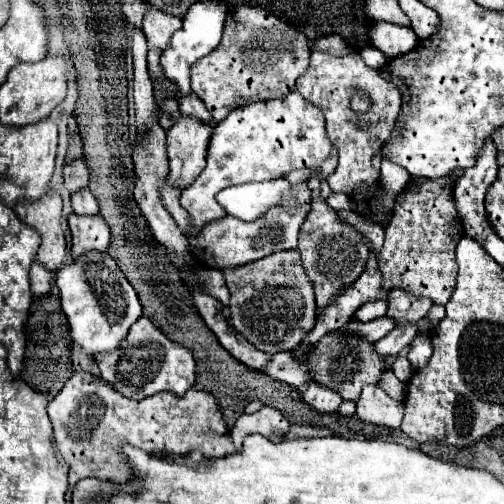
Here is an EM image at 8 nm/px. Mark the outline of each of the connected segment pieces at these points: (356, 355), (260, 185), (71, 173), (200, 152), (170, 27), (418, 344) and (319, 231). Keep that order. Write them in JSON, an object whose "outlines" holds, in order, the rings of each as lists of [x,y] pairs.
{"outlines":[[[[338,330],[328,332],[314,346],[314,350],[306,362],[310,368],[312,382],[338,392],[342,396],[342,400],[350,400],[350,402],[358,402],[362,386],[370,384],[370,382],[378,382],[380,376],[390,368],[386,358],[376,354],[376,348],[372,342],[368,342],[366,338],[356,336],[356,334],[340,334]]],[[[286,178],[228,186],[216,196],[216,200],[230,216],[246,222],[264,216],[270,208],[276,206],[284,206],[292,214],[300,210],[300,204],[294,196],[294,184]]],[[[76,160],[76,162],[64,166],[64,184],[70,192],[80,192],[80,190],[88,188],[88,182],[90,182],[90,172],[88,172],[84,160]]],[[[180,116],[180,120],[166,130],[170,176],[174,184],[180,184],[180,188],[186,188],[204,170],[212,132],[212,122],[194,116]]],[[[148,6],[148,12],[142,20],[142,30],[148,40],[148,72],[152,82],[160,82],[166,86],[170,94],[178,94],[178,88],[174,82],[170,82],[164,76],[164,70],[160,66],[160,56],[164,48],[170,44],[172,34],[182,26],[182,20],[176,16],[170,16],[162,10],[156,10],[154,6]]],[[[420,334],[416,336],[416,340],[410,344],[410,352],[408,352],[408,360],[410,364],[420,370],[428,364],[432,356],[432,342],[430,342],[430,336],[428,334]]],[[[316,178],[308,180],[308,188],[312,192],[312,202],[310,202],[312,210],[308,212],[300,228],[298,250],[302,256],[304,268],[314,282],[316,304],[320,312],[320,308],[328,306],[332,292],[338,292],[340,288],[344,288],[344,284],[350,284],[352,280],[356,280],[356,276],[360,276],[368,258],[368,248],[362,244],[362,234],[356,232],[350,224],[344,224],[344,220],[338,218],[336,210],[330,208],[328,202],[320,198],[320,182]]]]}

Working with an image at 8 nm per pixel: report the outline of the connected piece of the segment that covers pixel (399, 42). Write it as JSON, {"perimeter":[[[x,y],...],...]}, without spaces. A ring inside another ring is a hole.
{"perimeter":[[[376,22],[372,26],[370,40],[372,40],[374,48],[382,50],[390,58],[408,54],[418,44],[418,38],[416,38],[412,28],[404,28],[404,26],[396,26],[396,24],[384,24],[384,22]]]}

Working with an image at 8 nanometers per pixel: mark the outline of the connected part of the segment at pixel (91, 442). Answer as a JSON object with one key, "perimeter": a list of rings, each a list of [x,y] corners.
{"perimeter":[[[74,372],[64,388],[50,400],[48,416],[54,428],[56,448],[70,464],[70,486],[82,478],[100,478],[118,484],[134,480],[136,472],[128,458],[120,454],[126,444],[156,456],[186,456],[192,450],[200,450],[214,460],[234,452],[216,400],[208,392],[198,392],[194,388],[182,398],[160,392],[144,400],[130,400],[116,394],[104,380],[88,372]]]}

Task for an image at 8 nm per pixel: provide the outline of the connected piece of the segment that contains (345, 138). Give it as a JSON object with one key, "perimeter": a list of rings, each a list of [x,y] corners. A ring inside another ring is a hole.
{"perimeter":[[[312,52],[308,70],[296,80],[296,90],[312,104],[320,106],[326,118],[326,132],[338,150],[338,168],[330,176],[328,184],[334,192],[352,194],[360,184],[374,184],[380,180],[380,172],[372,168],[370,158],[390,140],[392,128],[400,114],[400,92],[384,78],[376,68],[364,64],[358,52],[346,56],[330,56],[324,52]],[[352,94],[370,94],[370,106],[366,112],[354,112],[350,106]]]}

